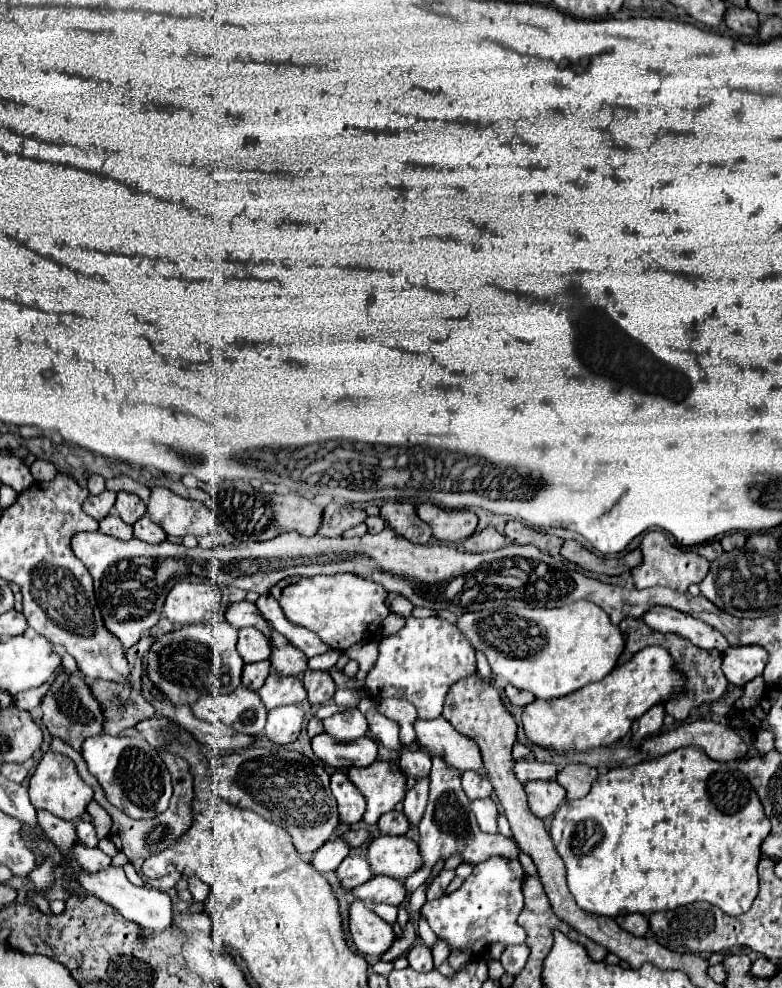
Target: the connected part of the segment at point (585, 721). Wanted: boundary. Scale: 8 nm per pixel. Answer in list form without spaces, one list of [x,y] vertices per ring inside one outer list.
[[[644,647],[628,663],[614,667],[602,681],[590,683],[560,699],[536,699],[522,711],[526,737],[548,751],[586,753],[622,739],[632,723],[652,705],[668,701],[684,687],[684,677],[672,671],[672,657],[664,647]]]

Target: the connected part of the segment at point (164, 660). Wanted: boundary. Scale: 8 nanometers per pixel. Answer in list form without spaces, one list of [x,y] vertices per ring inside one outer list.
[[[226,621],[218,625],[188,625],[156,639],[148,653],[148,677],[174,705],[192,705],[200,695],[232,693],[240,685],[244,661],[236,651],[238,631]]]

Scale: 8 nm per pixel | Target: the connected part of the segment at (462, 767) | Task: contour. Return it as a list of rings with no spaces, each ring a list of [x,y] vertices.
[[[436,717],[430,721],[416,719],[414,729],[416,729],[418,741],[434,755],[440,755],[448,763],[448,767],[460,773],[476,771],[478,775],[484,775],[484,779],[488,779],[488,773],[484,773],[484,761],[476,743],[466,735],[460,735],[444,717]]]

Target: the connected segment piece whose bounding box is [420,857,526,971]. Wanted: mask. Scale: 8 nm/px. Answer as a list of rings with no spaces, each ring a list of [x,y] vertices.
[[[492,857],[476,865],[472,875],[462,883],[458,891],[436,901],[428,901],[420,909],[420,915],[426,919],[430,929],[450,945],[448,963],[454,971],[460,971],[470,961],[482,959],[492,943],[502,943],[508,947],[526,941],[526,931],[516,923],[524,905],[522,883],[524,871],[520,861]]]

